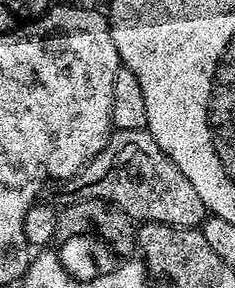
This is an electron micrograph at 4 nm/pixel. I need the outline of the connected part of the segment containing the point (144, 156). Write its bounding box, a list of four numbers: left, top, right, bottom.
[77,130,207,229]

